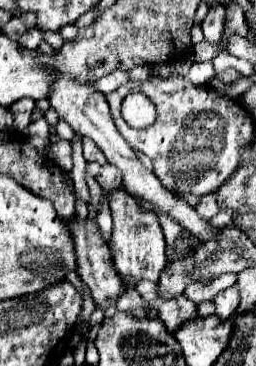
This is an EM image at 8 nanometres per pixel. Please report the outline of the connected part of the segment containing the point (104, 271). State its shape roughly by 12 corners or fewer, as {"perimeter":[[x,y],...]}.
{"perimeter":[[90,219],[68,227],[78,277],[92,299],[118,299],[122,281]]}

